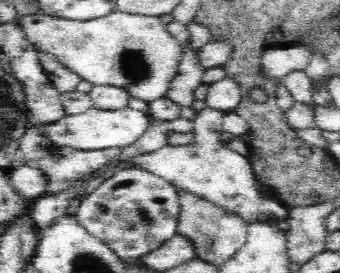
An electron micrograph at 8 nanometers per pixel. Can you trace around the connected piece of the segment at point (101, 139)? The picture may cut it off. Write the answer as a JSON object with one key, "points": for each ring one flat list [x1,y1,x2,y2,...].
{"points":[[129,106,120,110,102,110,92,107,86,113,67,115,54,123,46,124,46,132,54,140,54,145,68,146,82,151,126,147,136,143,148,129,145,113]]}

